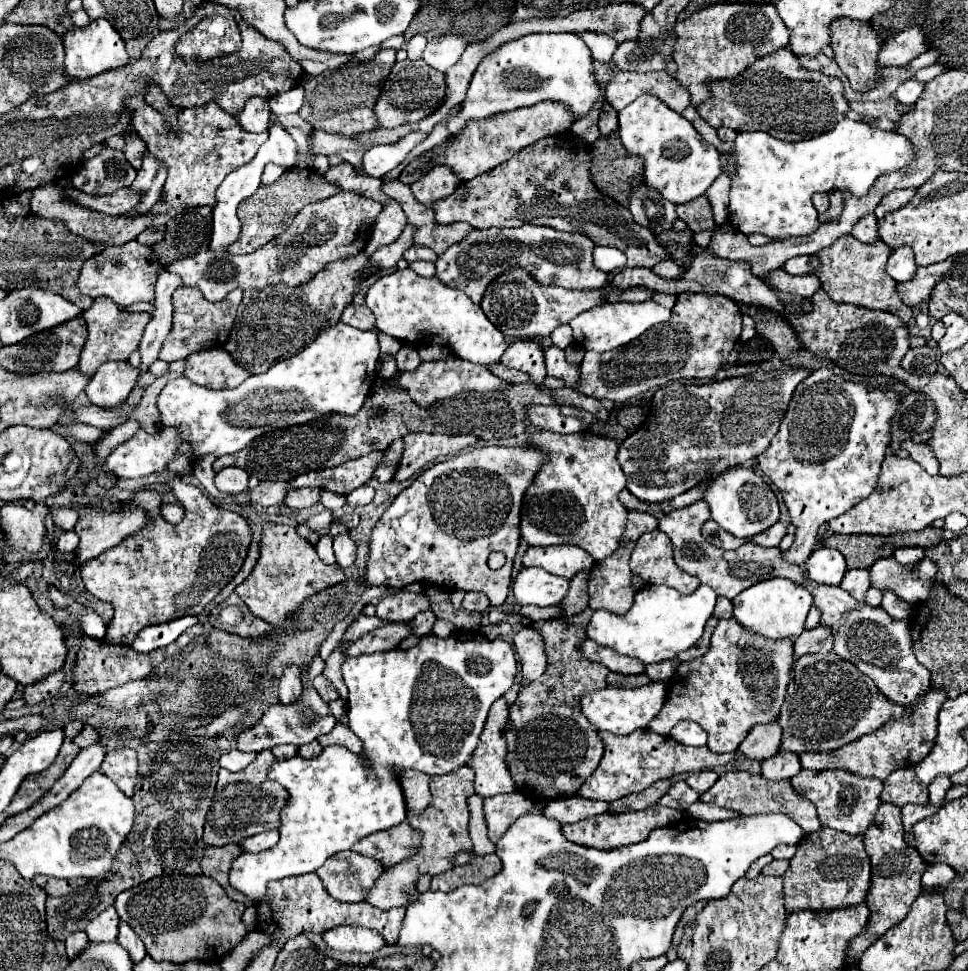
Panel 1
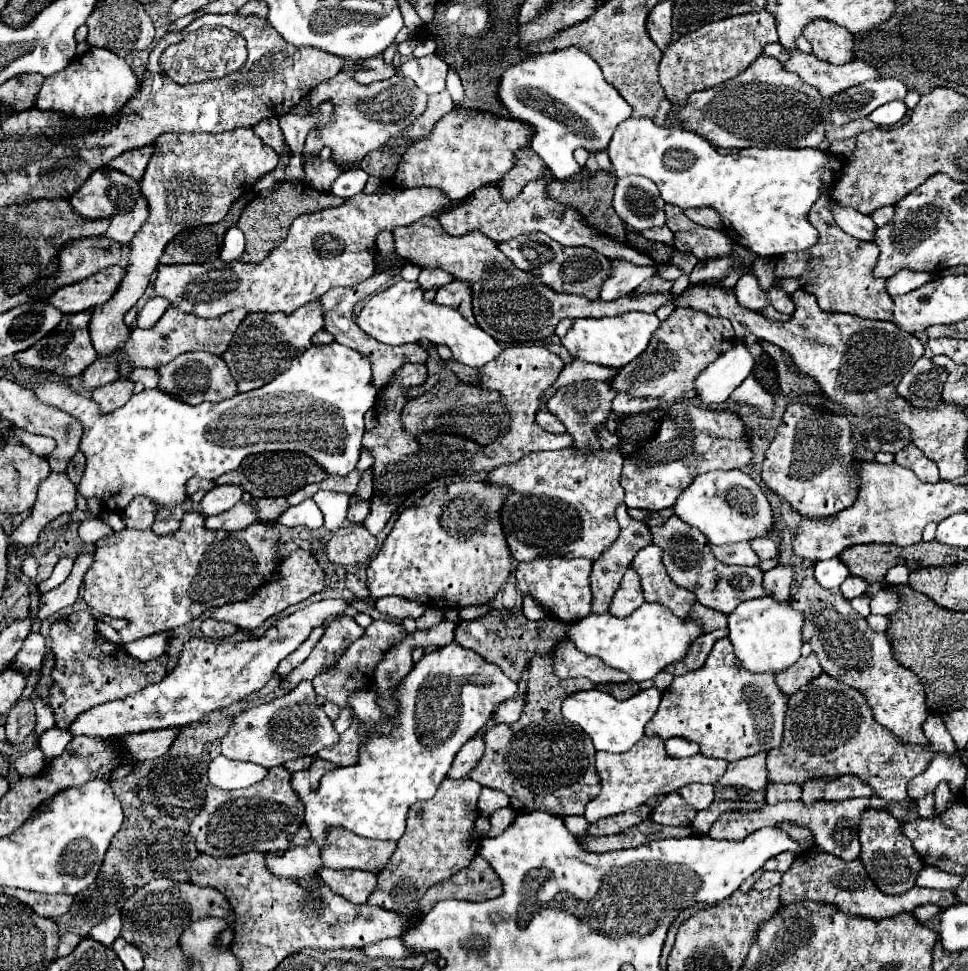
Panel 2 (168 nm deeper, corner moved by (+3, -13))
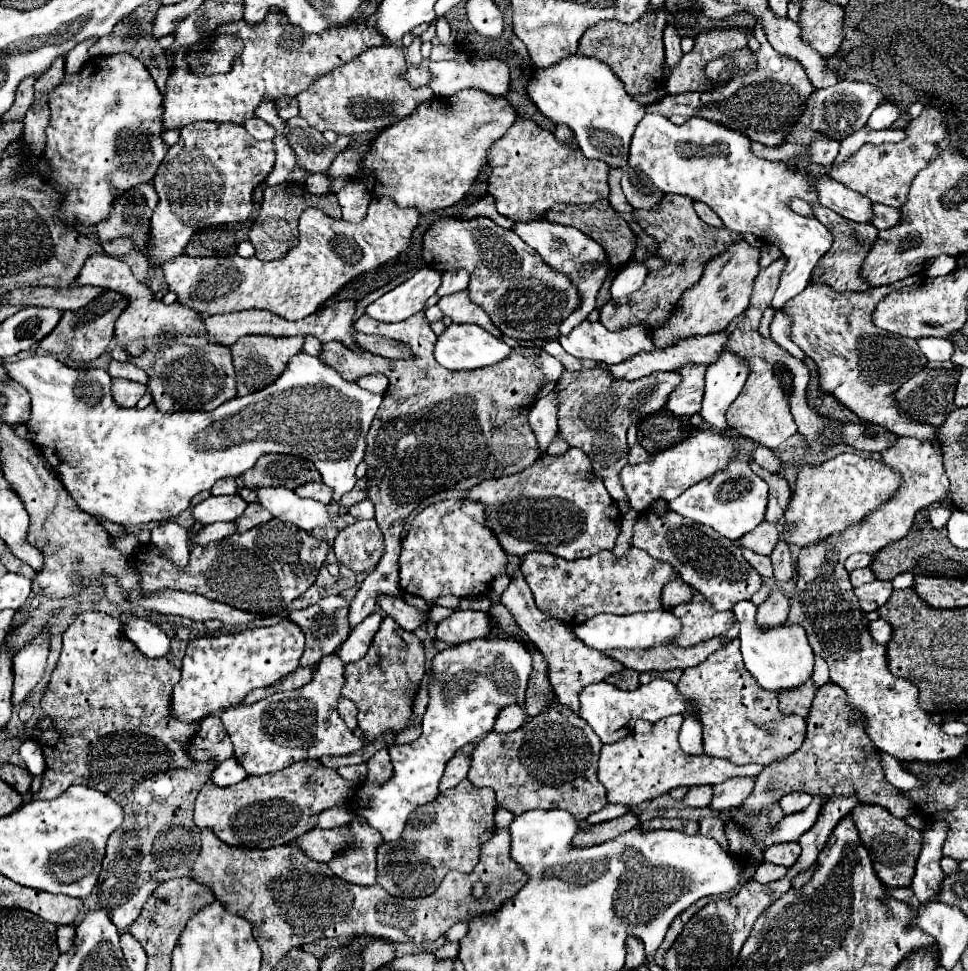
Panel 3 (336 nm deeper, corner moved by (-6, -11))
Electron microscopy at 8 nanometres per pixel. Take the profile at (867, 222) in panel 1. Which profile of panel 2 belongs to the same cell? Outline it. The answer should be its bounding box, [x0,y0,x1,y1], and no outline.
[832,203,876,241]

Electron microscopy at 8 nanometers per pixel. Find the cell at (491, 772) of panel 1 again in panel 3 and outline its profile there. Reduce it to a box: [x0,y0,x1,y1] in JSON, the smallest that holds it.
[439,753,471,791]

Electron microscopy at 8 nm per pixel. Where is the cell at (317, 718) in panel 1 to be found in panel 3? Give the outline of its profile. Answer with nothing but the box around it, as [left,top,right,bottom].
[219,655,363,775]

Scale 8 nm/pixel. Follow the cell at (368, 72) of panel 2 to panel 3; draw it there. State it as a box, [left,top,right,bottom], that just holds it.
[405,67,431,87]

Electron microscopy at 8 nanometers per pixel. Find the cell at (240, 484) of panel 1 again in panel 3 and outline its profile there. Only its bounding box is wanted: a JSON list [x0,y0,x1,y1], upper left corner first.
[193,495,247,525]

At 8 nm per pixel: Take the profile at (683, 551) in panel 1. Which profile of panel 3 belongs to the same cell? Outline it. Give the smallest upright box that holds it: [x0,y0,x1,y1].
[631,511,761,611]

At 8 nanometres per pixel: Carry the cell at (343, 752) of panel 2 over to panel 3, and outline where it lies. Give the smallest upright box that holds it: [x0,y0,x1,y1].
[343,617,425,741]

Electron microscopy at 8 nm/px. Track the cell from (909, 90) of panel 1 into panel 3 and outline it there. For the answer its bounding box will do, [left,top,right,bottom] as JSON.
[867,103,901,131]

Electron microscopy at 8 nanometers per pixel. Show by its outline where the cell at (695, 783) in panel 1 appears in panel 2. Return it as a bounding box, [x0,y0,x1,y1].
[678,785,714,811]

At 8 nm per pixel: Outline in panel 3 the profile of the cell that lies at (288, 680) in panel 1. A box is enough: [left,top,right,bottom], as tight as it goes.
[289,595,351,667]

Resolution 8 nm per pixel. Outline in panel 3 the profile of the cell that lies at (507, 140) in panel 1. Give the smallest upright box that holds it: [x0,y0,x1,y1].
[353,89,517,213]

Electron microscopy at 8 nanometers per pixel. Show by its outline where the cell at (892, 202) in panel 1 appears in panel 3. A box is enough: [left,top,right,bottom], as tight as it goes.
[871,205,899,229]

